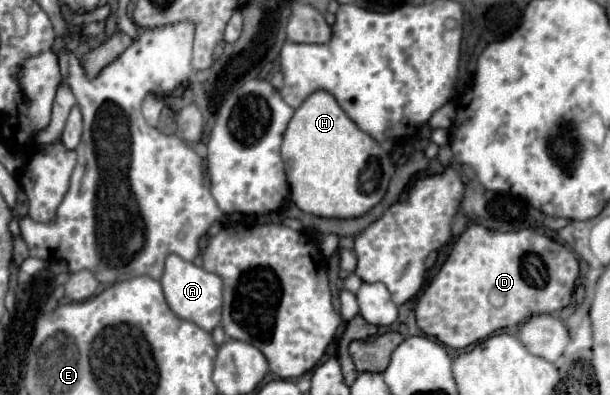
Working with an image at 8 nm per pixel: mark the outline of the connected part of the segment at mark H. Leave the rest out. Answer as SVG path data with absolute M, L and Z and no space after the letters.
M314 91L292 115L282 141L292 201L318 217L360 217L384 197L394 173L388 153L342 111L328 91Z

